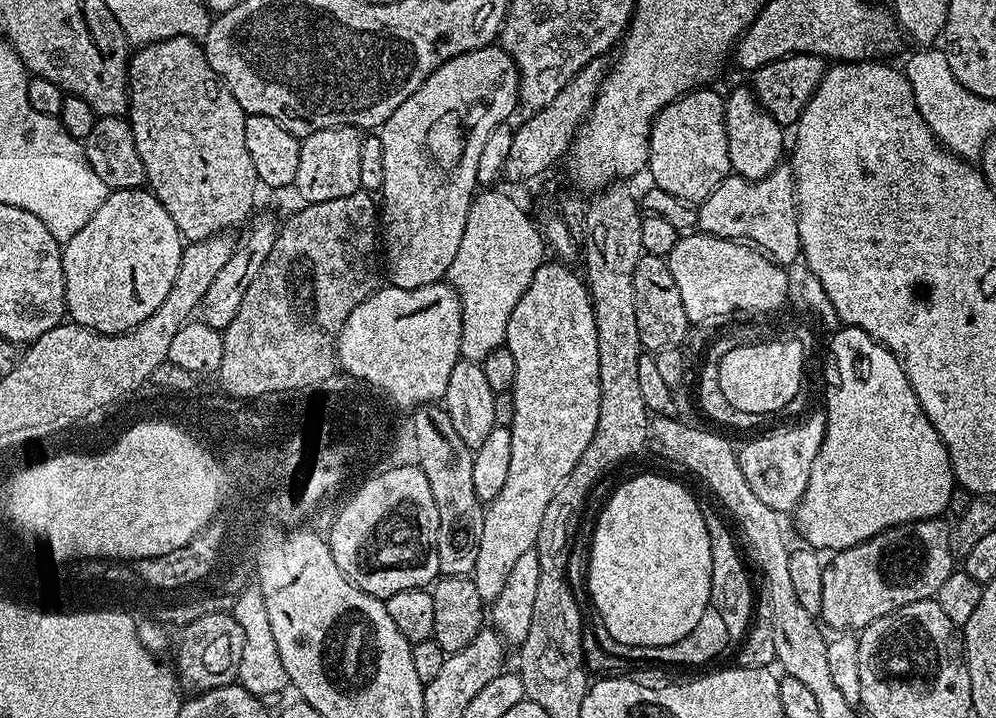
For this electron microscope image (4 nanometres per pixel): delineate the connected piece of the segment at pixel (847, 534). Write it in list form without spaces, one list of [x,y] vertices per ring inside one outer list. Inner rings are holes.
[[[840,326],[835,329],[832,341],[828,344],[828,361],[824,364],[824,405],[823,411],[826,413],[826,426],[824,427],[824,437],[822,446],[818,450],[818,458],[814,458],[814,466],[810,466],[810,482],[802,494],[799,504],[794,509],[796,524],[800,527],[800,532],[805,536],[807,543],[817,550],[829,548],[829,553],[835,554],[843,552],[845,548],[866,542],[874,538],[880,532],[885,532],[888,528],[893,528],[899,524],[909,524],[915,520],[931,520],[948,512],[950,494],[954,487],[954,477],[952,474],[952,463],[948,457],[946,446],[934,430],[930,418],[926,418],[926,410],[922,410],[922,402],[918,402],[918,394],[914,394],[914,386],[910,386],[910,378],[906,378],[906,370],[894,358],[894,354],[886,346],[882,346],[873,336],[866,334],[866,330],[861,328],[849,328]]]

